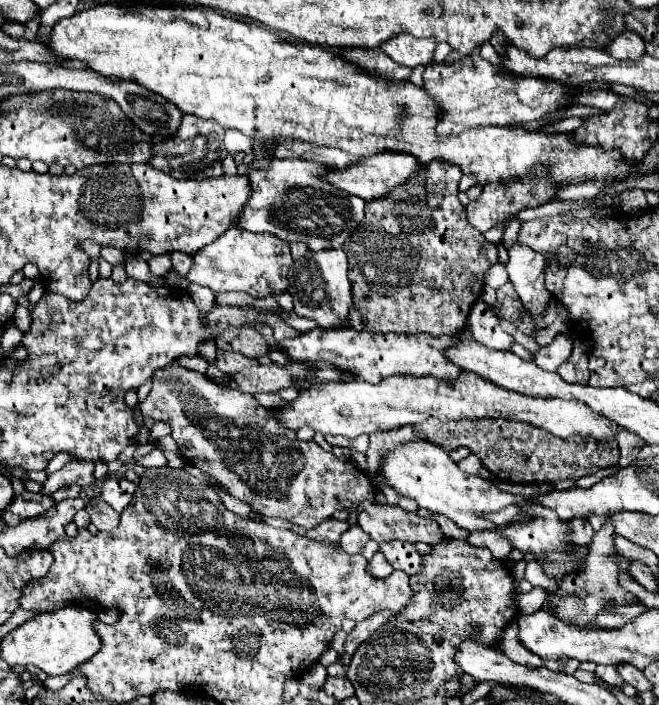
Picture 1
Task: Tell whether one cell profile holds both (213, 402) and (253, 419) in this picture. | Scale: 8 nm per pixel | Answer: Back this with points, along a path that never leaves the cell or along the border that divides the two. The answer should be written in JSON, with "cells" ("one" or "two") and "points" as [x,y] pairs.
{"cells":"one","points":[[232,410]]}

